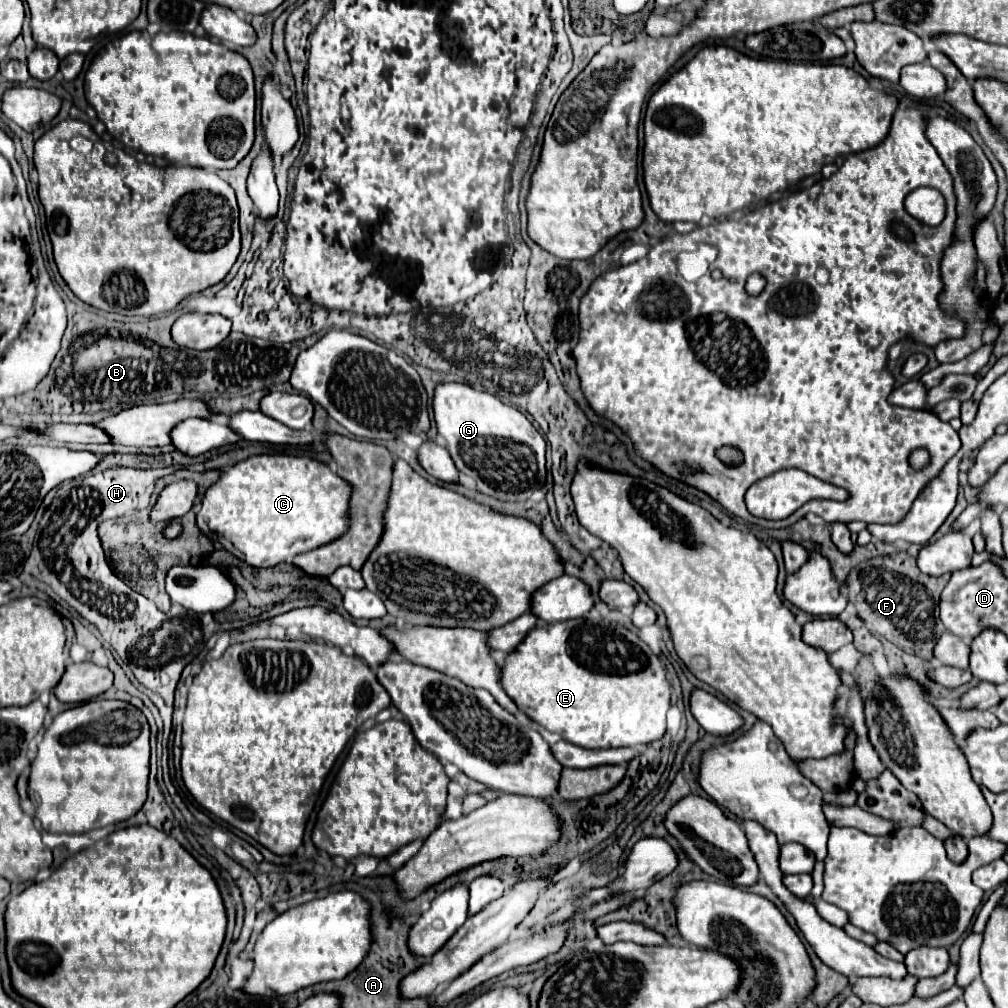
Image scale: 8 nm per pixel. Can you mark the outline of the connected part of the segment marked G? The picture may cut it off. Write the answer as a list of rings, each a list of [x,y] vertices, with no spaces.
[[[445,382],[435,388],[433,412],[455,466],[477,482],[479,492],[507,502],[509,492],[521,494],[545,486],[545,440],[513,406],[467,384]]]

